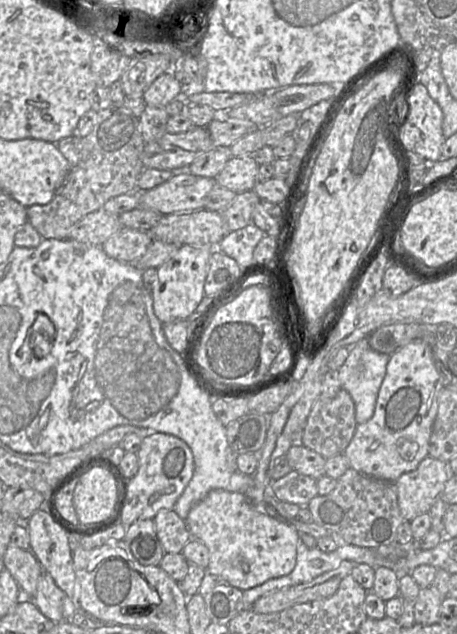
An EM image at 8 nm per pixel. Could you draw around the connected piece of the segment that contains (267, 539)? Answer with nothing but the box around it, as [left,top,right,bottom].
[185,489,299,590]

